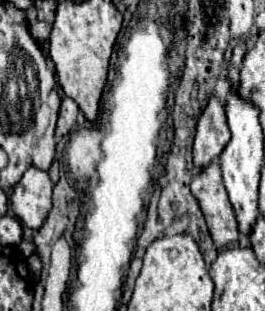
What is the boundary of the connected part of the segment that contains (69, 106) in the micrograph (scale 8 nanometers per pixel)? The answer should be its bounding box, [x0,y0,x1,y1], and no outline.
[57,98,79,138]

